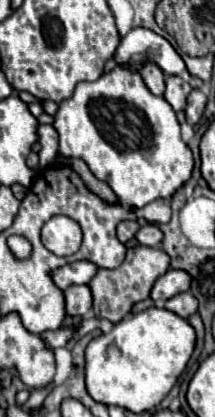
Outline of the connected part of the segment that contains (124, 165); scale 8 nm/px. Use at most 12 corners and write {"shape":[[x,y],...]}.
{"shape":[[115,66],[59,104],[58,152],[121,206],[171,198],[193,154]]}

